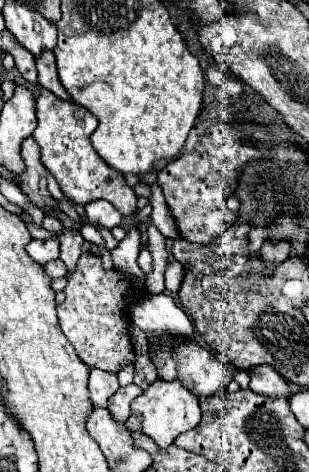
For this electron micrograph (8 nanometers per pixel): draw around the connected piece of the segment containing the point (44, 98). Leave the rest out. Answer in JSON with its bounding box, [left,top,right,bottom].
[33,86,137,216]

